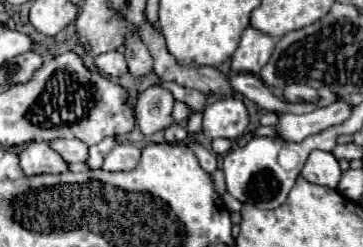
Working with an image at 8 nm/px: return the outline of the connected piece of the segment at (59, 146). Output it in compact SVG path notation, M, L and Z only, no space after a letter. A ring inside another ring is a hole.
M52 140L50 146L66 160L66 162L86 162L88 160L88 146L82 140Z

